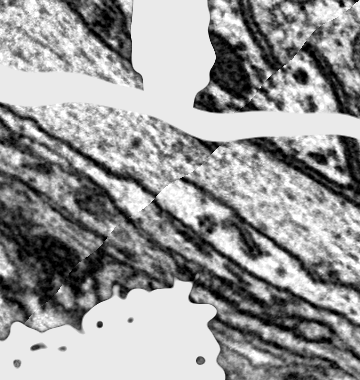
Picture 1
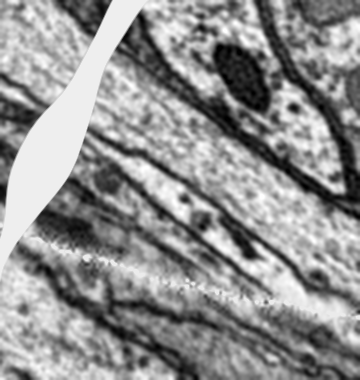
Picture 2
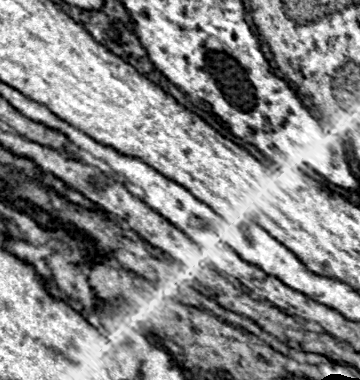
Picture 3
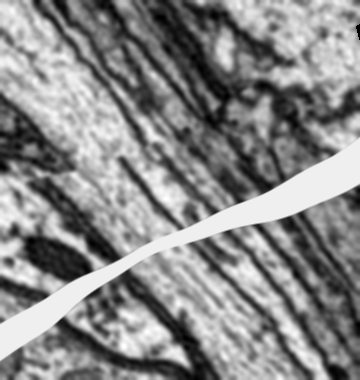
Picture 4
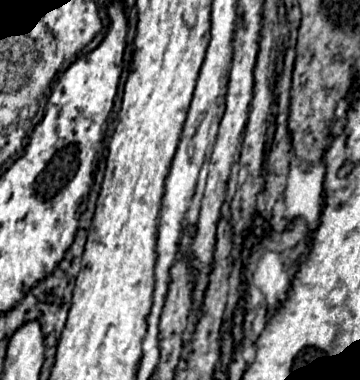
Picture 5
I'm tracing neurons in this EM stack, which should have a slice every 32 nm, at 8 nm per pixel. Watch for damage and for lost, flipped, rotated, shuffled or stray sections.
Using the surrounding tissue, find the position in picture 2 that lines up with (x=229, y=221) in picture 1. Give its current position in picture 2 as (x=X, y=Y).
(x=219, y=222)

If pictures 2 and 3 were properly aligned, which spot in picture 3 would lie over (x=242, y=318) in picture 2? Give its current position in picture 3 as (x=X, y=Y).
(x=225, y=304)

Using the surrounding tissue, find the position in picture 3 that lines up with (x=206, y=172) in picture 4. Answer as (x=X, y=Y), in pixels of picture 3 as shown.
(x=162, y=241)

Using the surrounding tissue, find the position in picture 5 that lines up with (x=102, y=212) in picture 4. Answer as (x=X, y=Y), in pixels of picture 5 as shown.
(x=116, y=199)

